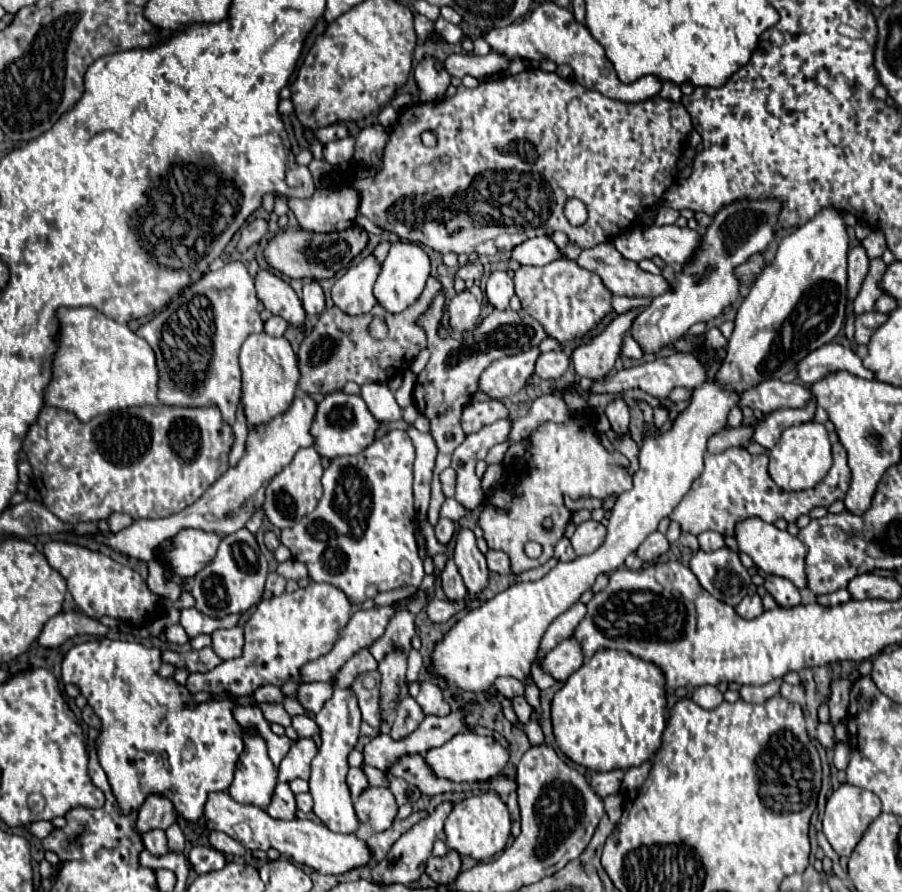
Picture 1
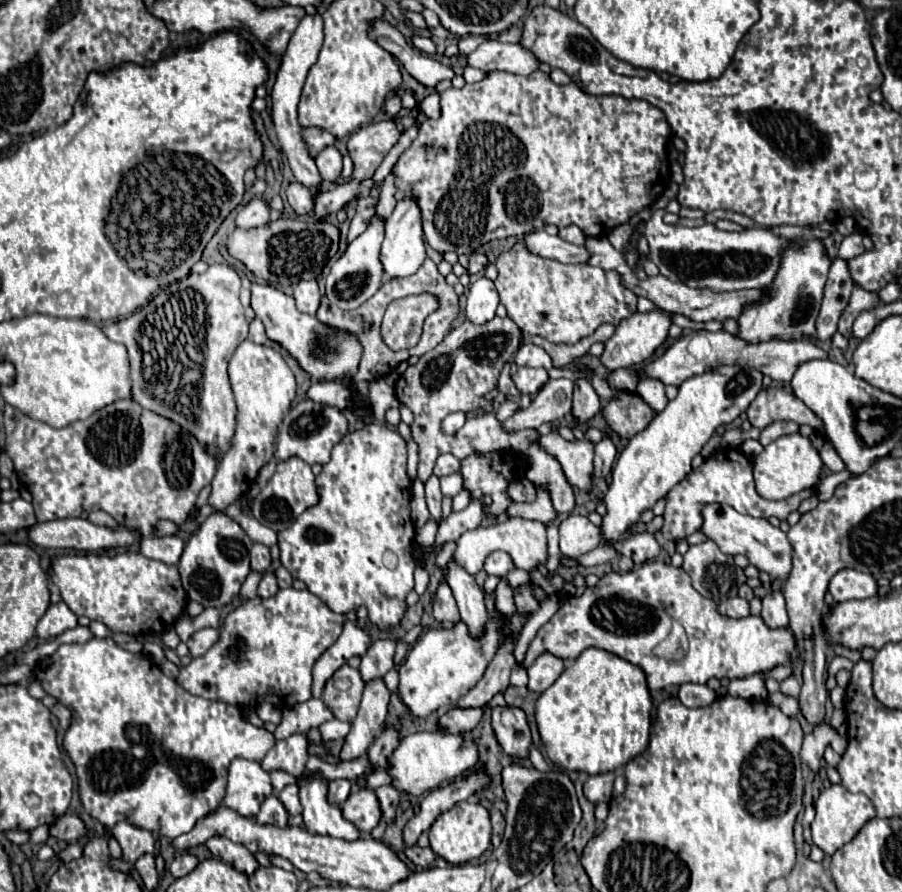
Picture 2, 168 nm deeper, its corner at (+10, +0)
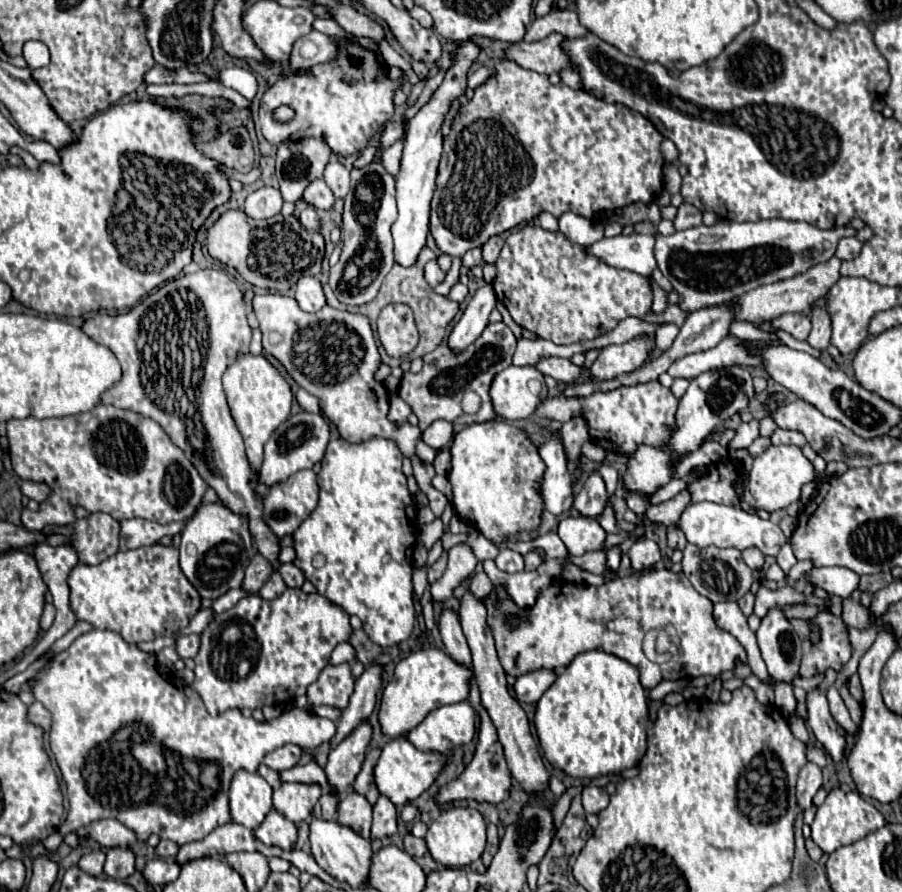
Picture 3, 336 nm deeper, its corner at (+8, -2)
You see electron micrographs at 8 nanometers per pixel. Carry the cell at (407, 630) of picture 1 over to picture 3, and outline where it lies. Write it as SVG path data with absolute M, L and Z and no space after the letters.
M374 663L366 667L366 671L358 677L354 693L350 697L350 705L342 711L342 719L338 721L338 731L332 737L332 747L336 747L344 737L348 737L370 713L376 705L376 693L382 687L382 665Z

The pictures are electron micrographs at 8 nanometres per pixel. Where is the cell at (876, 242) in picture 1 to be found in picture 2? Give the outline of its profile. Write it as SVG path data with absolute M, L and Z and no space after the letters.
M854 233L854 235L848 235L848 237L844 237L844 241L840 243L840 249L838 249L838 257L842 257L842 259L852 259L852 257L858 257L858 255L862 255L866 249L864 249L864 245L862 245L862 237L858 235L858 233Z

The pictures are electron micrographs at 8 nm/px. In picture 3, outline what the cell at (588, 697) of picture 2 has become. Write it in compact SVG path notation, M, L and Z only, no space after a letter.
M586 651L580 653L562 675L552 683L552 687L536 703L536 733L546 759L568 773L570 777L594 779L600 775L620 773L624 769L636 767L636 763L646 753L646 723L648 723L648 699L640 685L640 673L628 661L604 653Z

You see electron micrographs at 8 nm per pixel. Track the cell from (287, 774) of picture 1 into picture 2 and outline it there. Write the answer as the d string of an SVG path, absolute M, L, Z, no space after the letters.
M290 735L288 739L276 741L276 745L266 753L264 761L260 763L264 771L286 771L294 777L300 777L306 761L308 761L308 739L306 735Z

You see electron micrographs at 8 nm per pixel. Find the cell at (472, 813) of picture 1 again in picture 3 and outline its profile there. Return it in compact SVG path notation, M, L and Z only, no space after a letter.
M450 807L438 815L428 827L426 845L436 863L444 867L464 867L480 859L486 847L486 823L478 809L472 807Z

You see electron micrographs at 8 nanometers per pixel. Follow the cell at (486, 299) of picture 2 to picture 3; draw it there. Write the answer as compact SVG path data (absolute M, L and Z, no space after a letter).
M484 285L480 287L474 297L470 299L468 307L464 309L462 317L458 319L458 323L454 325L450 337L448 337L448 345L454 351L462 351L466 349L470 343L474 343L480 333L486 329L486 325L490 323L488 317L492 313L492 309L496 307L496 293L492 289L492 285Z

